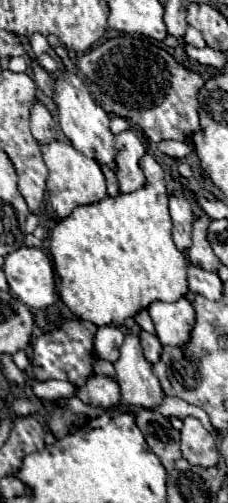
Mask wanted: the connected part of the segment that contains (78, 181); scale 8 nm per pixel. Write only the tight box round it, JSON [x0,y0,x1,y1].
[41,141,107,219]

